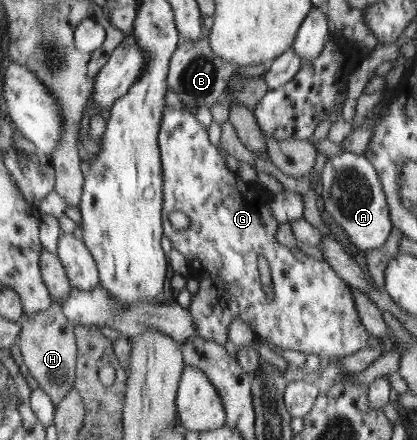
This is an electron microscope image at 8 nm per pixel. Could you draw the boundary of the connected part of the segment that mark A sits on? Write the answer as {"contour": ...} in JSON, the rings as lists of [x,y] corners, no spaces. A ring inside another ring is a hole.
{"contour":[[[345,152],[328,158],[319,183],[321,183],[319,194],[323,199],[325,211],[339,227],[343,227],[349,241],[361,253],[368,254],[388,241],[388,237],[395,230],[392,214],[389,213],[388,198],[381,189],[381,179],[376,167],[364,155]]]}

